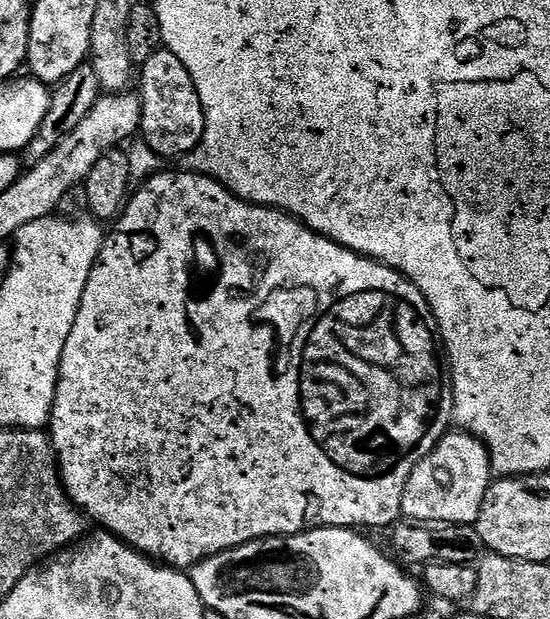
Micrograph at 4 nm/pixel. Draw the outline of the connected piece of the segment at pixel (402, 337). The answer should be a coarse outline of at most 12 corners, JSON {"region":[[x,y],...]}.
{"region":[[158,171],[47,435],[178,570],[398,523],[453,382],[406,276]]}

